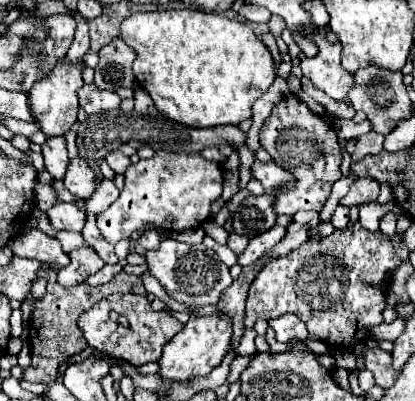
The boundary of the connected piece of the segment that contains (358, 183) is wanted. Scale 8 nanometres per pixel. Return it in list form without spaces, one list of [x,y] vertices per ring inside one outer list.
[[[369,176],[357,178],[357,180],[351,184],[347,196],[341,200],[341,204],[343,204],[343,206],[359,206],[359,204],[373,202],[373,200],[377,200],[377,196],[379,196],[379,186],[381,186],[381,184],[379,184],[377,180],[373,180],[373,178],[369,178]]]

